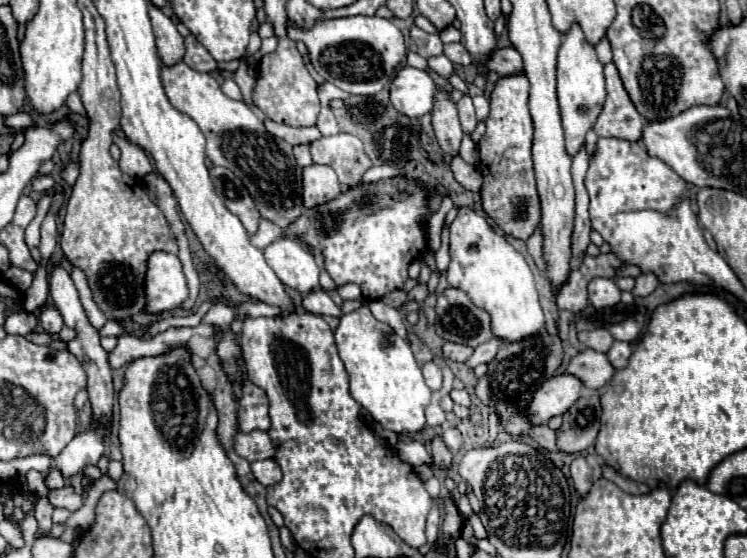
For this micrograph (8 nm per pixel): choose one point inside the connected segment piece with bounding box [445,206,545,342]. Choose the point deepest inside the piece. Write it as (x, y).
(483, 264)

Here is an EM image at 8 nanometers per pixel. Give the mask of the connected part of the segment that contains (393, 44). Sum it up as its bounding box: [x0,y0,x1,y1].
[297,16,405,96]

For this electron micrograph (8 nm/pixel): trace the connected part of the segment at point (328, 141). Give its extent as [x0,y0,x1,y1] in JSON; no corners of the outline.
[311,134,373,188]

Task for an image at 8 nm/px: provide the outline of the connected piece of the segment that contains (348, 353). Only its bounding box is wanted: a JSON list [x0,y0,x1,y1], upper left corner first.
[335,306,433,434]

